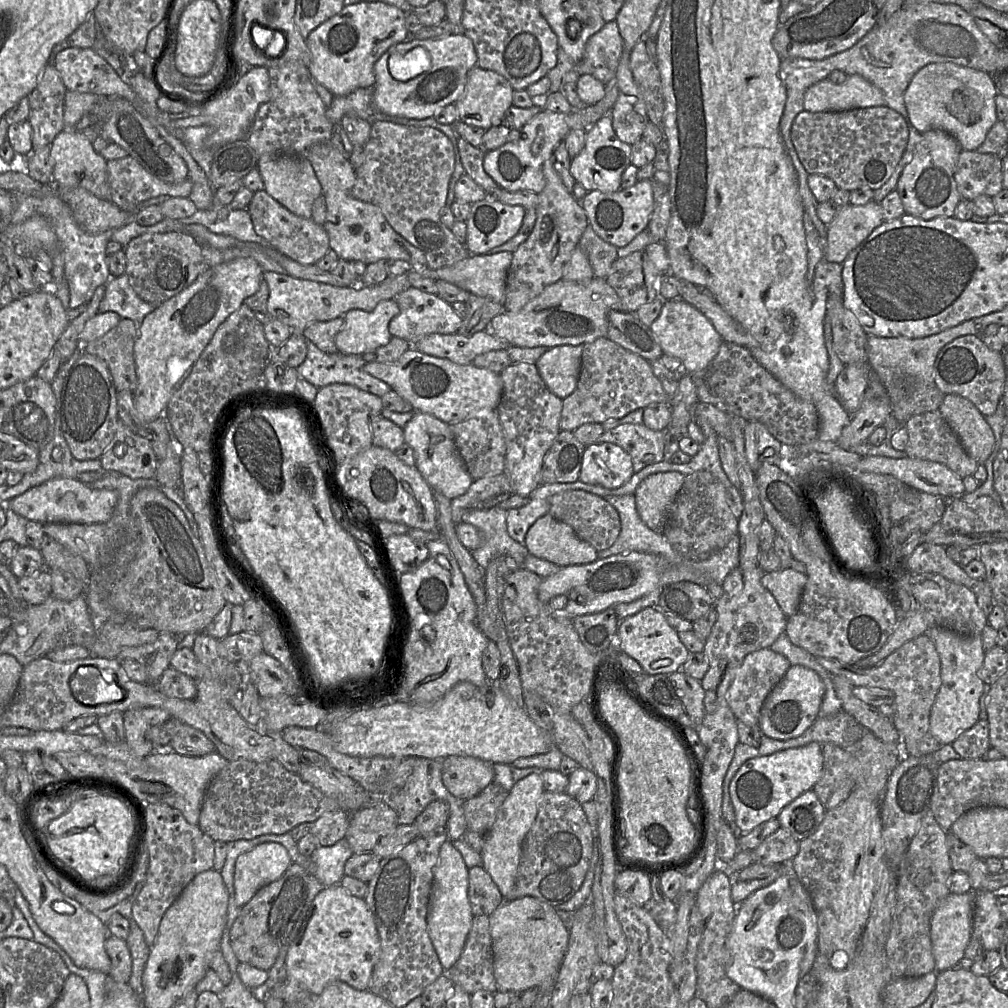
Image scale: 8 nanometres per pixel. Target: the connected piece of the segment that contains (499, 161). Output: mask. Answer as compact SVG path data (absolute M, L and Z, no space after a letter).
M603 101L583 109L572 109L568 113L553 113L543 108L523 126L518 140L485 152L484 169L501 188L508 191L529 190L539 194L546 185L543 164L552 157L558 144L573 129L591 128L605 113Z

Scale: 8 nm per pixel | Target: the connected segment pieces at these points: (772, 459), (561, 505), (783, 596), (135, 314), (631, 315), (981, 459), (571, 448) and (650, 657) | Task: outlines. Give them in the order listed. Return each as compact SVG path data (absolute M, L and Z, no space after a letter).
M744 421L745 454L755 473L763 463L778 466L782 443L773 437L767 427L757 421Z
M567 490L553 495L548 513L556 520L569 525L580 539L597 551L611 547L621 533L618 511L604 497L584 490Z
M790 567L764 573L761 578L761 584L774 596L786 616L796 612L806 581L805 573Z
M126 273L110 277L105 284L105 294L98 307L98 313L113 311L121 318L140 323L156 307L142 300L130 286Z
M611 310L608 313L606 338L649 362L657 360L663 355L650 327L639 320L636 312Z
M945 394L939 411L966 453L978 464L984 464L995 444L993 431L984 415L970 400L958 394Z
M560 431L546 452L541 468L541 484L571 483L579 480L585 445L573 434L573 431Z
M657 607L644 608L621 620L613 649L619 649L628 654L640 664L645 673L650 675L670 675L681 669L689 654L678 632L667 622L666 614Z

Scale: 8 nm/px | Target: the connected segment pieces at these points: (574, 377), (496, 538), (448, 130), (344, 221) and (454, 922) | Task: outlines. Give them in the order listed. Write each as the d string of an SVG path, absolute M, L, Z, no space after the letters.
M559 345L548 348L535 362L547 388L562 400L571 395L577 387L583 345Z
M494 506L468 510L461 517L463 523L475 526L482 535L482 545L471 551L471 554L483 569L499 556L510 556L519 567L523 567L529 554L524 545L513 540L507 533L506 516L507 510Z
M359 88L344 96L334 96L326 111L328 120L333 124L340 123L342 117L347 114L370 122L381 120L408 126L433 127L443 132L450 139L455 153L455 168L449 181L450 191L446 205L450 206L455 201L454 188L465 171L460 158L456 132L452 125L441 124L434 117L412 119L381 113L375 108L373 103L373 88Z
M331 140L321 141L321 142L315 143L312 146L310 146L305 151L305 158L311 163L311 166L316 174L316 177L320 182L320 185L322 188L322 195L325 197L325 201L326 201L326 219L325 219L325 223L323 224L323 226L328 233L330 249L332 249L336 252L339 259L347 260L347 261L358 260L358 261L364 262L367 265L374 263L374 262L377 262L379 260L400 259L400 260L408 261L413 267L426 266L425 252L423 252L422 250L413 246L406 239L404 239L400 234L398 234L391 227L391 225L389 224L386 217L384 216L384 214L382 213L381 209L378 206L371 204L371 203L368 203L368 202L365 202L365 201L362 201L362 200L359 200L357 198L354 198L351 195L351 189L353 188L353 186L356 183L355 169L353 168L353 166L349 162L349 159L347 159L344 155L342 155L342 153L333 145Z
M449 839L445 841L434 868L427 913L428 934L444 971L450 969L459 959L474 918L468 898L468 870L453 842Z

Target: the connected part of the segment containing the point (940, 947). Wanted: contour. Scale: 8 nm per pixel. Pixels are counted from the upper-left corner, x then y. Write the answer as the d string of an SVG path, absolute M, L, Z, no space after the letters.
M954 871L949 878L950 893L933 911L930 921L932 952L937 974L947 969L963 965L967 969L973 964L964 958L964 953L972 935L974 891L968 873Z

